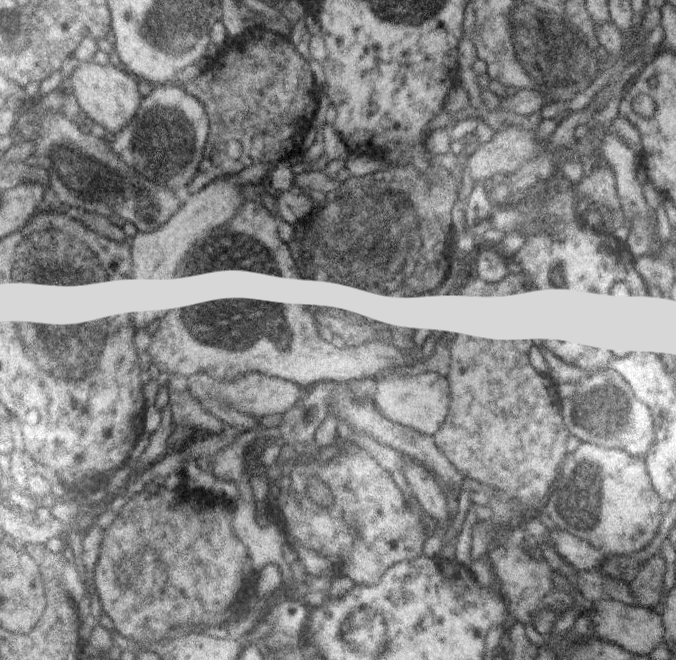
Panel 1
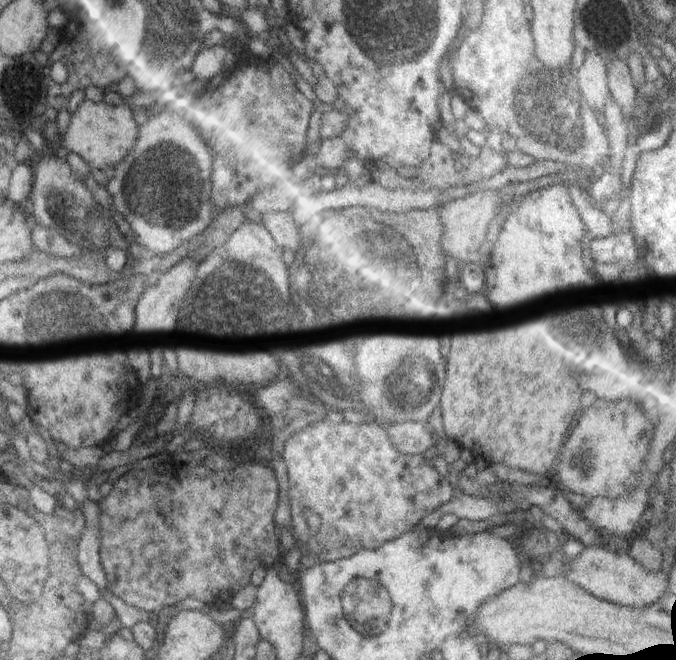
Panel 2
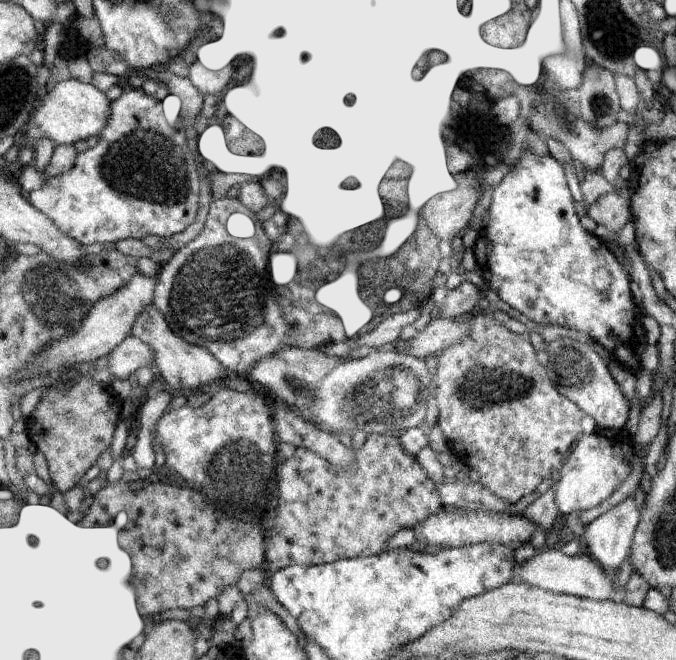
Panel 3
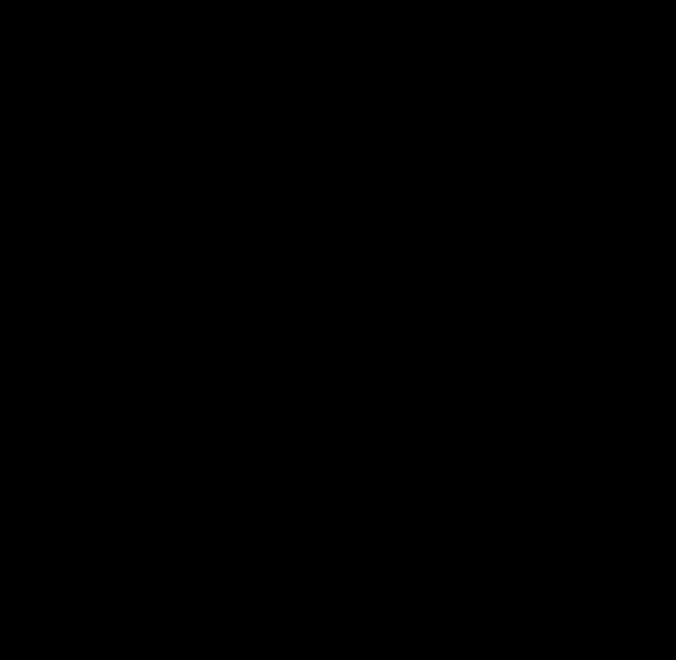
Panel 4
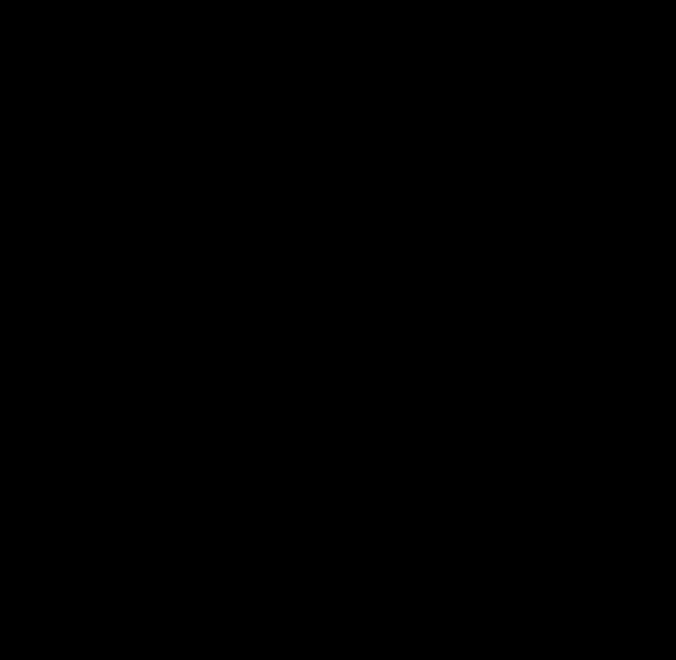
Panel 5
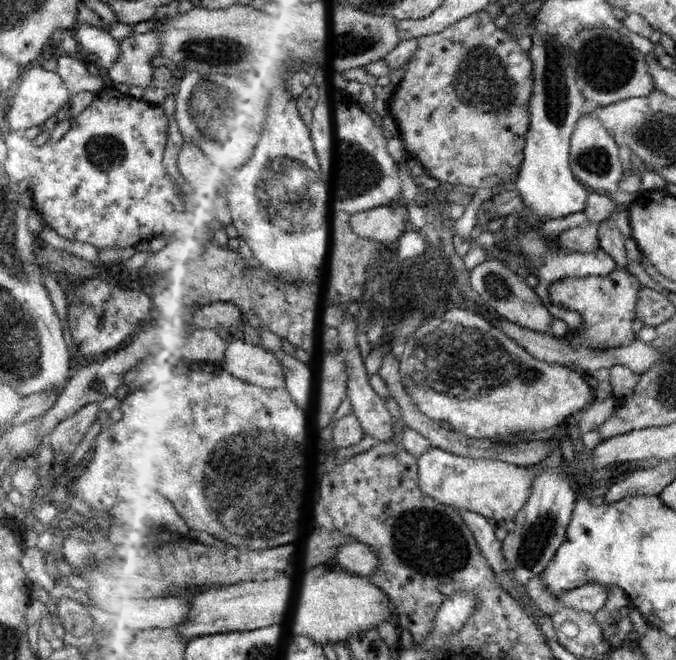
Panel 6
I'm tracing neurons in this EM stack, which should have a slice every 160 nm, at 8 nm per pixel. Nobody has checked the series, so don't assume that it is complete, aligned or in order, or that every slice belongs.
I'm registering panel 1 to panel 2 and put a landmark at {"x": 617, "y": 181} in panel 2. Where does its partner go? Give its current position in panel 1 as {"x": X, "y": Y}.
{"x": 621, "y": 130}

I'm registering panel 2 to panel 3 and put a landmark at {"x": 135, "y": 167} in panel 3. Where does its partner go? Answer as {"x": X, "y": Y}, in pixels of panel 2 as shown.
{"x": 144, "y": 188}

